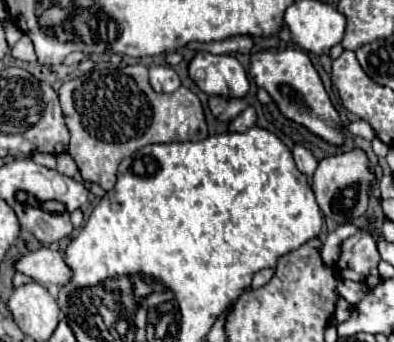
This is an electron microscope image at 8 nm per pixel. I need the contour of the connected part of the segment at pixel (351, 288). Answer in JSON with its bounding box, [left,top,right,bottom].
[338,281,368,305]

